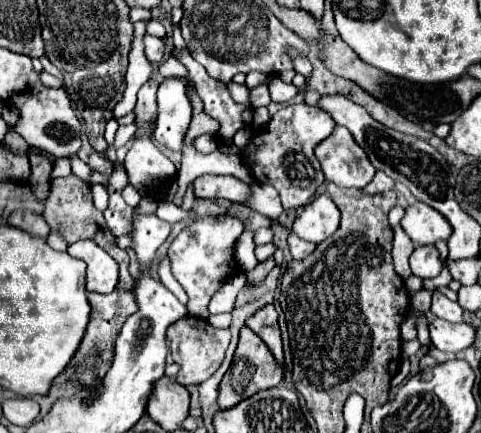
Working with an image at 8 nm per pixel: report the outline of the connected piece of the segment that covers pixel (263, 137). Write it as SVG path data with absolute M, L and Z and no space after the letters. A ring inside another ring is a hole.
M306 103L288 105L282 107L270 119L264 131L258 133L244 149L238 149L232 141L220 141L218 149L224 153L240 155L258 183L268 183L278 191L284 209L300 209L312 199L316 189L324 183L324 173L314 155L314 147L322 139L330 137L334 127L334 119L320 107L310 107Z

